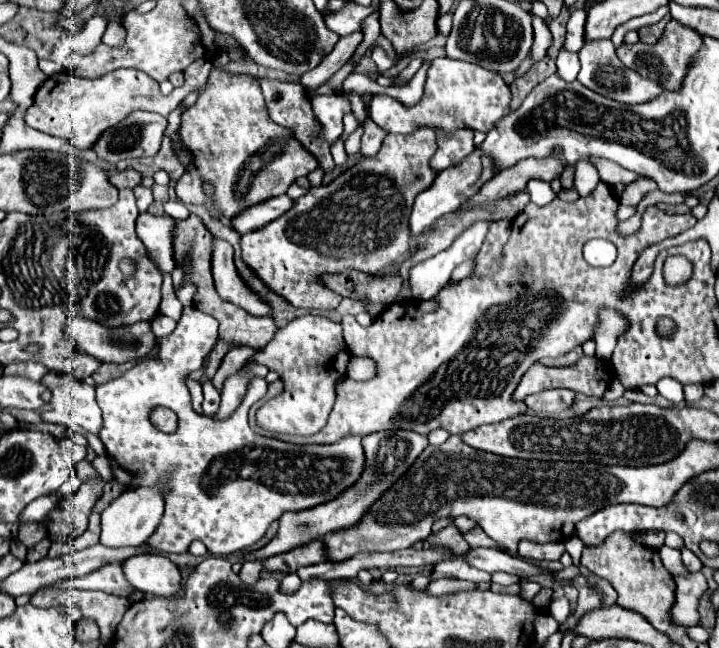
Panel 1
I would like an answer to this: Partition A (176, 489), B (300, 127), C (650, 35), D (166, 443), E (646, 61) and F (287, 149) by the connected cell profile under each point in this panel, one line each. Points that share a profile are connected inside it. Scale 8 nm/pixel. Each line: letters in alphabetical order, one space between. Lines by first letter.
A D
B
C
E
F

